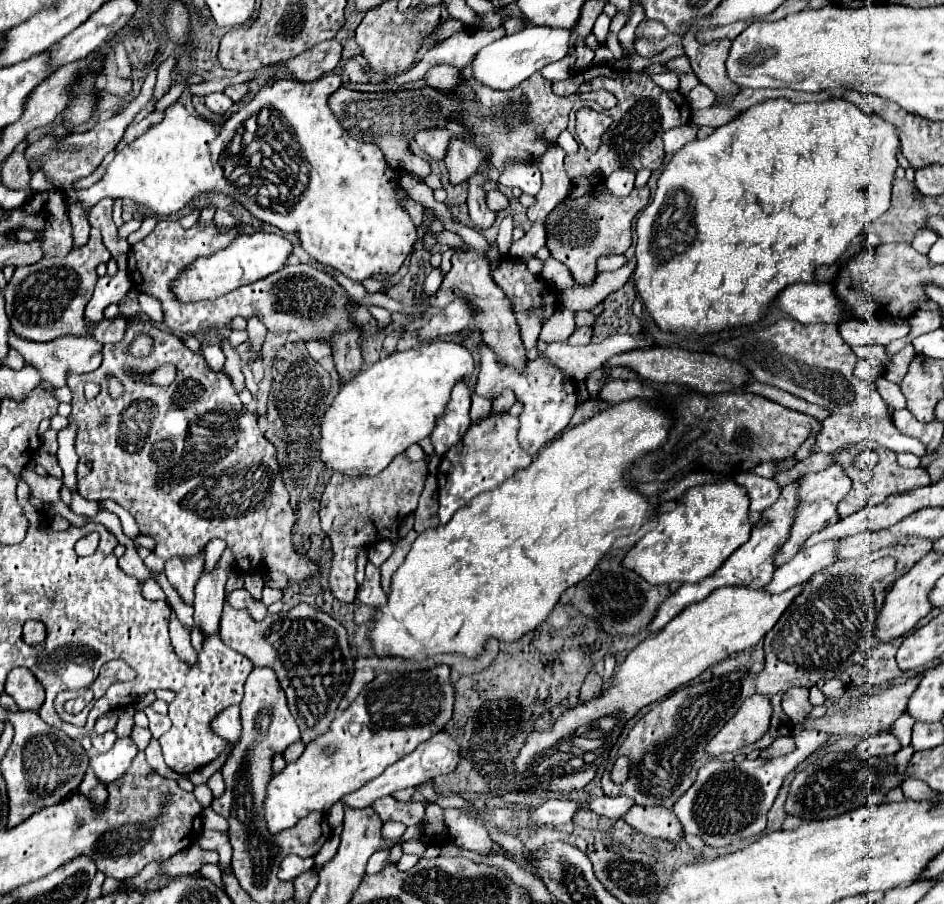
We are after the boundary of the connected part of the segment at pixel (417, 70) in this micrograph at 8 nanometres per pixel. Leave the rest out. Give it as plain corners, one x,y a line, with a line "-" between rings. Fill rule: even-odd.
503,27
493,29
493,31
483,31
481,29
481,31
471,31
471,33
467,33
467,31
459,33
457,31
449,39
439,41
429,51
427,51
426,46
421,47
413,67
407,73
403,73
403,75
399,75
399,77
395,77
391,81
395,81
395,83
409,83
409,81
423,79
425,73
431,67
435,67
435,65
451,65
451,67
461,69
461,67
465,67
465,65
469,65
473,61
475,53
479,49
483,49
485,45
489,45
491,41
495,41
495,39
499,39
503,35
505,35

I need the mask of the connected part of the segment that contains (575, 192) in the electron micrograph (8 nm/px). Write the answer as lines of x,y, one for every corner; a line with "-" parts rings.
599,175
575,179
573,189
571,189
571,197
567,197
567,201
563,201
563,205
559,205
559,209
555,209
555,211
551,211
551,215
547,215
547,247
551,251
551,257
561,261
563,265
567,265
567,269
571,271
577,285
581,285
581,287
591,285
599,273
597,271
599,257
619,255
619,253
625,253
629,249
629,245
631,245
631,221
635,219
635,215
641,209
645,209
647,203
649,203
649,187
633,189
627,197
613,197
605,189
603,177
599,177

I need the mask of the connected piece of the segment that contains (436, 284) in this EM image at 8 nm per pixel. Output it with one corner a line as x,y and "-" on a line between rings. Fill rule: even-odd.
433,269
433,271
427,275
427,279
425,279
425,289
423,289
423,293
425,293
425,295
433,295
433,293
441,287
441,281
443,281
441,269

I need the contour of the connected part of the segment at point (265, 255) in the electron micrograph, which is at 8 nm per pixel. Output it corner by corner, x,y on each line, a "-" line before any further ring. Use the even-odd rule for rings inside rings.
255,231
251,235
239,235
233,239
233,243
211,255
211,257
201,257
195,261
191,269
181,273
175,279
175,295
181,301
197,301
197,299
215,299
231,289
237,289
241,285
249,285
251,281
263,279
275,271
279,271
285,263
287,257
293,253
293,243
275,231

